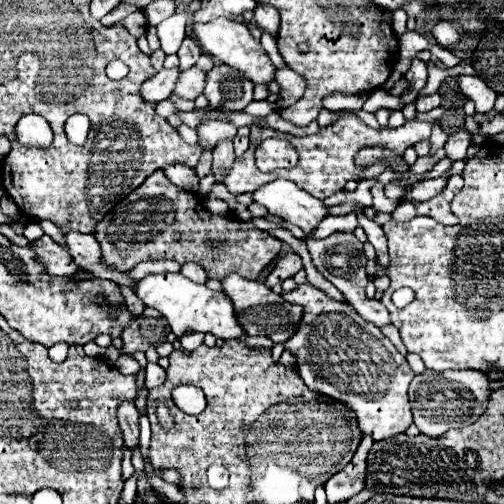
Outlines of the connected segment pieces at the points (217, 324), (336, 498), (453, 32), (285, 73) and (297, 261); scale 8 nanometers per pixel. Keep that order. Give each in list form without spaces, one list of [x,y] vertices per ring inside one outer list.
[[[148,273],[136,283],[136,295],[146,307],[160,311],[178,337],[186,331],[212,333],[220,339],[236,339],[244,333],[236,321],[232,301],[222,291],[210,291],[206,285],[186,279],[182,273]]]
[[[364,435],[360,445],[358,445],[358,451],[352,457],[352,461],[340,473],[336,473],[334,477],[328,479],[328,483],[324,485],[326,495],[328,495],[328,503],[346,501],[346,499],[358,495],[364,489],[366,457],[368,457],[368,451],[370,451],[372,443],[374,443],[372,435]]]
[[[438,21],[432,27],[432,35],[438,45],[456,45],[462,39],[462,33],[456,29],[452,21]]]
[[[282,67],[282,69],[276,71],[276,83],[280,85],[280,93],[278,93],[278,99],[274,103],[276,107],[294,105],[302,97],[302,93],[306,89],[304,79],[298,73],[294,73],[292,69],[288,69],[288,67]]]
[[[290,249],[284,257],[278,259],[276,267],[270,271],[270,275],[266,277],[264,285],[274,287],[276,283],[282,283],[286,277],[292,277],[300,269],[302,269],[302,259],[300,259],[300,255],[296,255],[296,251]]]

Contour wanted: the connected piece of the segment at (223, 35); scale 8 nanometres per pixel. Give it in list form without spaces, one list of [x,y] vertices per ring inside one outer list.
[[[226,17],[212,19],[208,23],[194,23],[192,27],[194,39],[200,43],[206,55],[210,55],[216,63],[224,63],[236,71],[240,71],[244,77],[248,77],[252,83],[268,83],[274,79],[274,65],[270,63],[266,51],[256,43],[256,39],[250,35],[246,23],[238,23]]]

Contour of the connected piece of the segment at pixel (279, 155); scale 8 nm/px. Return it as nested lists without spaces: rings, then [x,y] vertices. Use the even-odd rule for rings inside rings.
[[[266,139],[256,147],[256,165],[260,171],[272,171],[278,167],[294,167],[298,161],[296,149],[282,139]]]

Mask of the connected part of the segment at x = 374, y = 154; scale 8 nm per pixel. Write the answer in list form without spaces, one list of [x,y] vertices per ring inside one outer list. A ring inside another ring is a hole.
[[[362,149],[362,151],[356,155],[356,165],[366,167],[366,165],[374,163],[376,159],[380,159],[380,149]]]

